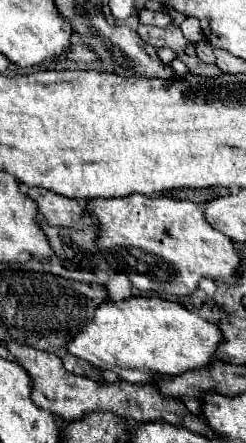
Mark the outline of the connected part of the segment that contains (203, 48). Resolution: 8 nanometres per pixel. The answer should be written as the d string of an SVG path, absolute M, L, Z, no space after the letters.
M200 41L196 45L196 53L204 63L216 63L216 55L214 55L214 47L208 41Z

